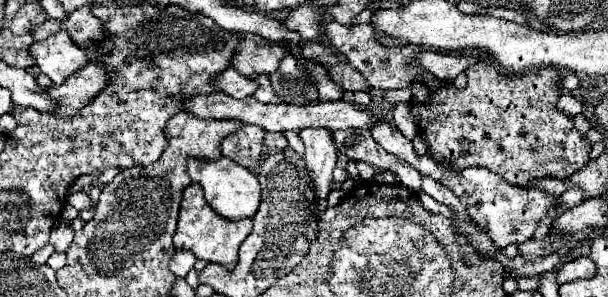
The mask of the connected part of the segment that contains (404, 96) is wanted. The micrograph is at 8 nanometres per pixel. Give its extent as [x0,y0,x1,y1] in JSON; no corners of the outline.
[385,88,411,102]

